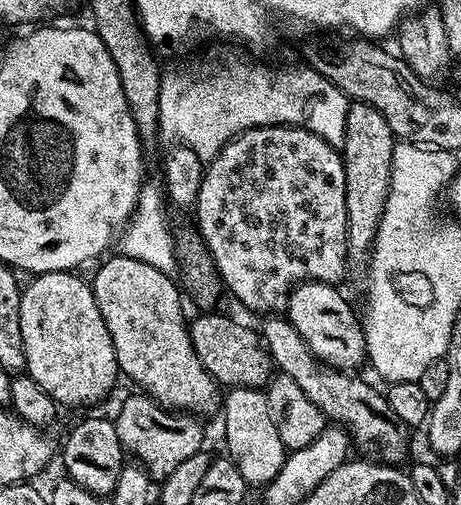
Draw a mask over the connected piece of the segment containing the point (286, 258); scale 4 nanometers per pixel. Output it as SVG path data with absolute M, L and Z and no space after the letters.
M272 124L266 128L248 128L246 132L240 132L234 140L229 140L227 146L223 146L214 160L205 164L203 182L199 186L195 213L197 221L195 227L205 239L209 253L217 267L217 275L226 289L233 291L233 296L245 308L253 312L265 312L264 314L281 314L289 307L289 295L299 284L316 282L319 284L340 285L347 269L347 202L345 201L345 161L342 153L333 148L319 134L311 134L306 128L295 128L291 124Z

